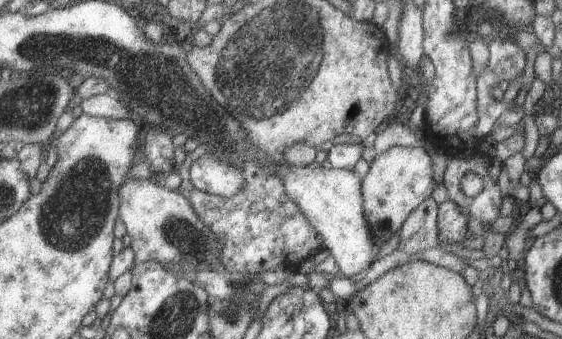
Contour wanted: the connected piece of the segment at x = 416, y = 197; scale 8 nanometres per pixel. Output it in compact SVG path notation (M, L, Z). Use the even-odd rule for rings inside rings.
M395 146L376 155L363 178L363 193L367 217L376 235L377 250L400 228L408 214L430 196L432 184L432 166L425 147Z

